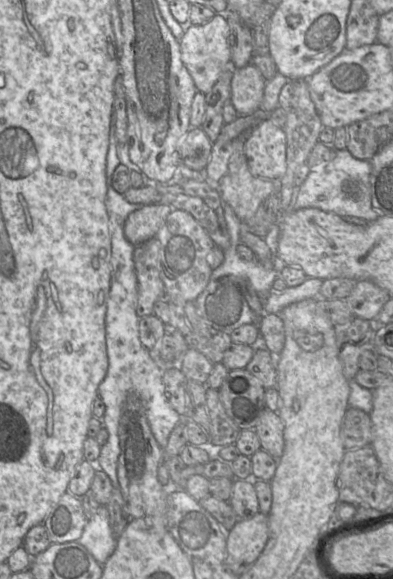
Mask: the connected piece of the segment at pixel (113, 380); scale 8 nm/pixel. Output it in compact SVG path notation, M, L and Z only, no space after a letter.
M113 108L111 123L109 127L109 146L106 158L106 185L107 194L105 206L109 218L109 231L111 236L111 286L107 302L105 315L105 339L108 356L108 369L104 379L98 387L98 395L104 405L105 412L101 418L103 426L108 431L108 440L101 447L99 458L96 462L98 469L104 471L111 480L113 490L120 492L120 485L117 478L117 461L120 453L118 422L122 407L129 395L136 396L145 409L151 432L164 449L168 443L169 435L173 428L183 420L170 405L166 395L163 383L164 369L159 367L151 356L150 350L145 348L140 339L138 332L139 316L136 313L138 302L138 282L135 272L133 253L135 246L132 245L124 235L124 225L128 215L143 207L141 203L129 203L122 194L115 191L112 187L112 176L120 164L117 155L116 140L116 115Z

